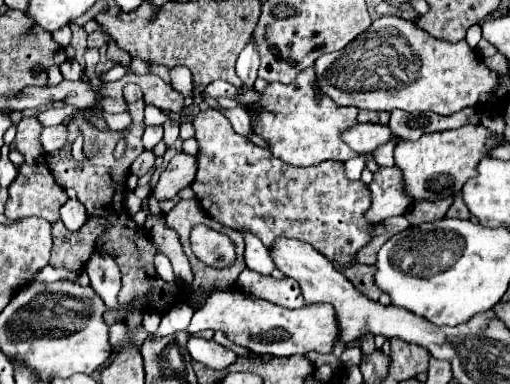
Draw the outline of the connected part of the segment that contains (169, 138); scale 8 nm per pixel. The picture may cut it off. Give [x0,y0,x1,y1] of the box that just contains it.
[162,120,180,146]

